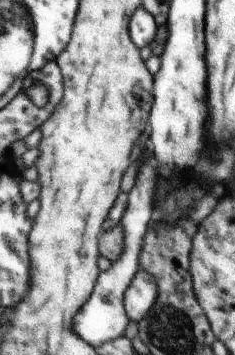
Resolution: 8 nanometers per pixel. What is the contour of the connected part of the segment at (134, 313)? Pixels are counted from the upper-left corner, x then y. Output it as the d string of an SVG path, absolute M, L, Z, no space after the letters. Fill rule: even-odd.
M139 269L124 294L124 309L129 320L137 323L157 300L158 283L152 274Z

